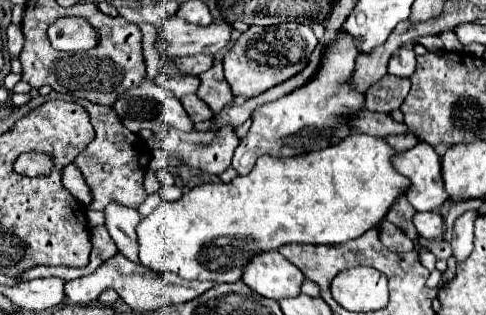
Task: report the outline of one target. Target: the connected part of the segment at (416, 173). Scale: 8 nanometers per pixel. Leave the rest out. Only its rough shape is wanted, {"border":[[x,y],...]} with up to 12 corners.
{"border":[[419,142],[393,164],[411,180],[415,210],[437,210],[449,198],[441,158]]}

